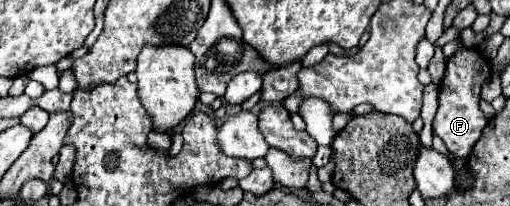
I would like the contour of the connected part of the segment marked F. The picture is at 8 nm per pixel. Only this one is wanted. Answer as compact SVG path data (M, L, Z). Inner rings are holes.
M460 47L446 63L446 75L440 85L438 113L434 117L434 133L444 141L448 151L456 159L466 159L472 153L474 143L480 139L482 129L486 127L486 117L480 111L480 87L492 75L492 67L484 55L476 49Z

